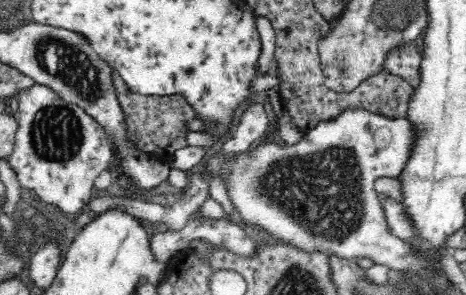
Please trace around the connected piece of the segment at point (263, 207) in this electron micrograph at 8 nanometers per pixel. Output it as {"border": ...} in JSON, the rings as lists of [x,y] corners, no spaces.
{"border":[[[359,105],[346,106],[334,117],[326,118],[326,120],[317,121],[317,124],[309,129],[299,142],[296,144],[282,144],[282,142],[264,142],[256,148],[245,149],[244,152],[233,152],[231,149],[216,148],[212,153],[207,155],[201,163],[204,165],[204,172],[201,173],[205,183],[210,184],[212,178],[220,178],[224,182],[225,195],[228,196],[229,203],[234,206],[234,212],[238,212],[242,224],[246,226],[254,226],[256,230],[268,232],[270,236],[274,236],[276,240],[284,242],[285,247],[292,248],[293,251],[301,252],[302,255],[324,255],[331,259],[357,260],[358,258],[366,258],[372,260],[373,264],[380,267],[388,267],[400,270],[413,263],[409,258],[409,248],[405,247],[405,242],[393,236],[388,224],[382,206],[381,196],[374,192],[374,183],[382,177],[396,177],[404,166],[405,157],[408,156],[409,146],[409,126],[408,121],[403,117],[388,117],[380,112],[372,112],[371,109],[362,108]]]}

